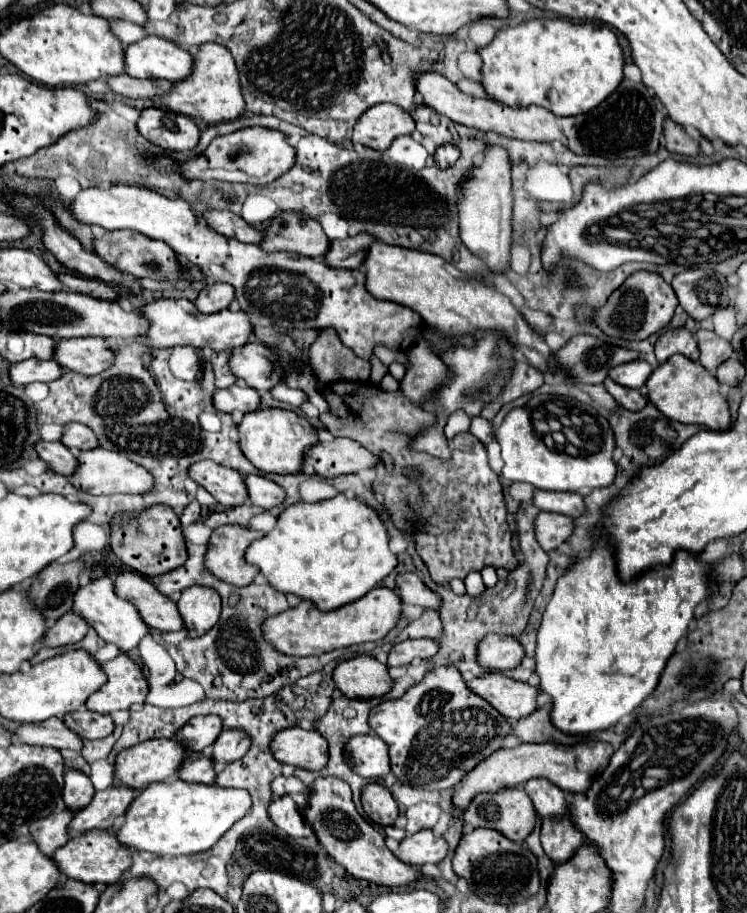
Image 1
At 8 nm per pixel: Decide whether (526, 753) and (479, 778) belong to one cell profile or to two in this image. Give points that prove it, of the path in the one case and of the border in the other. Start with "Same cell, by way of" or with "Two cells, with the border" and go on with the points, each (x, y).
Same cell, by way of (506, 757)

